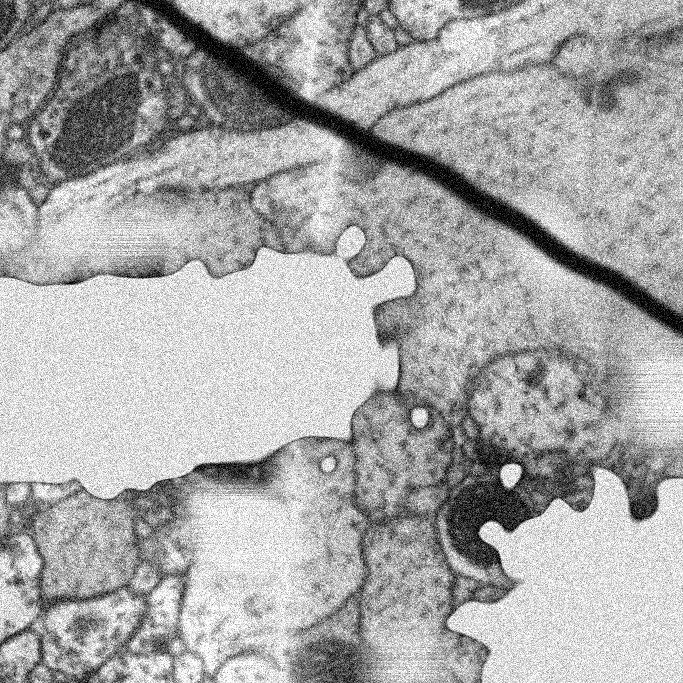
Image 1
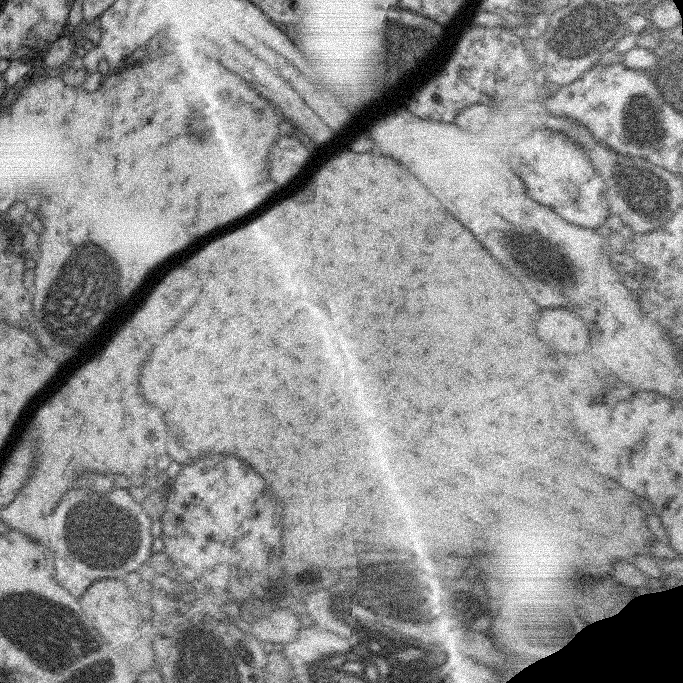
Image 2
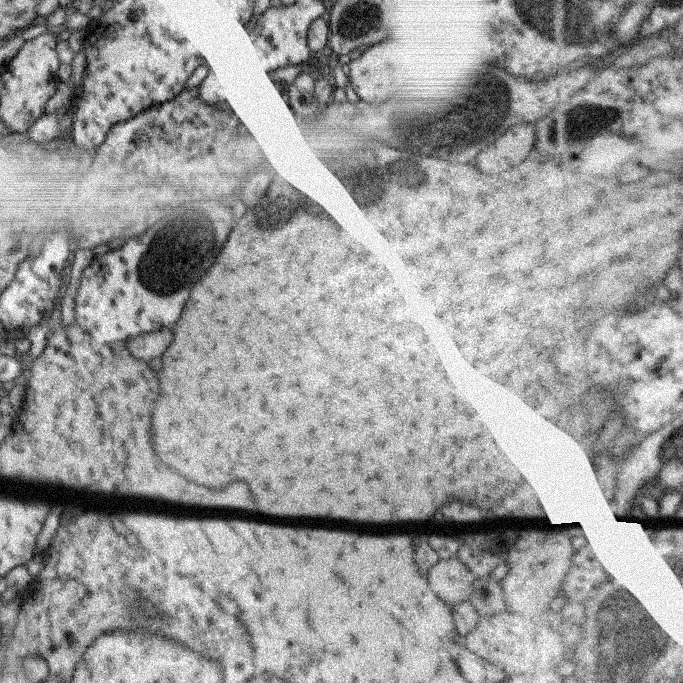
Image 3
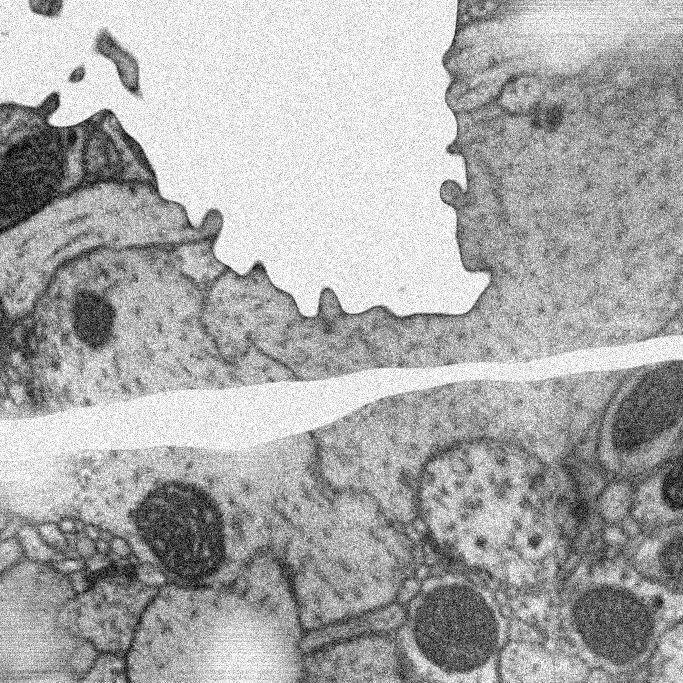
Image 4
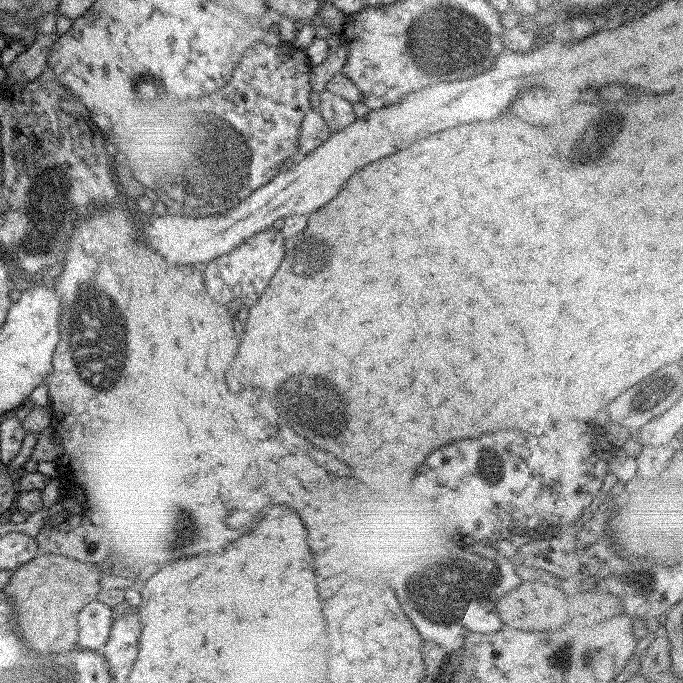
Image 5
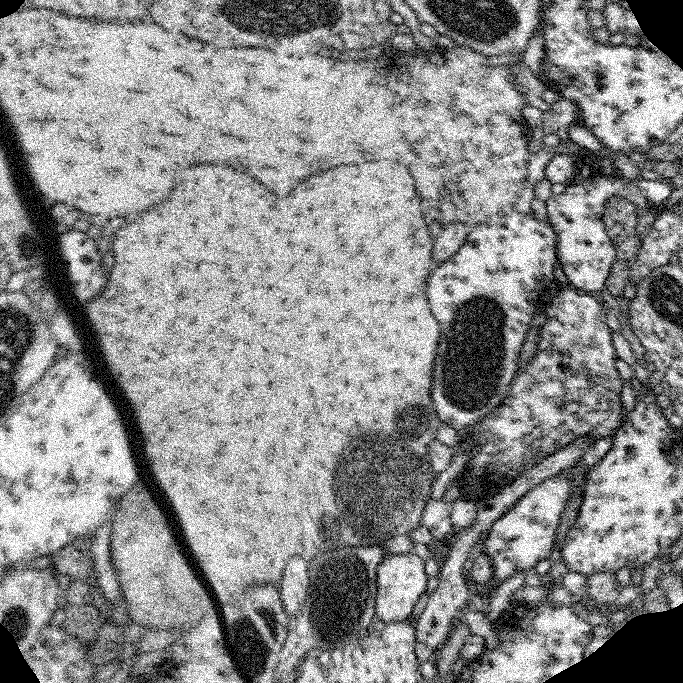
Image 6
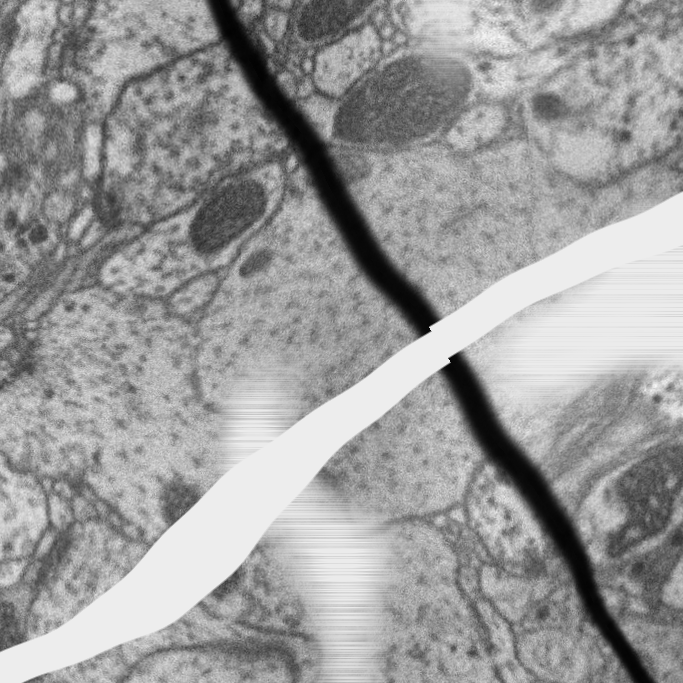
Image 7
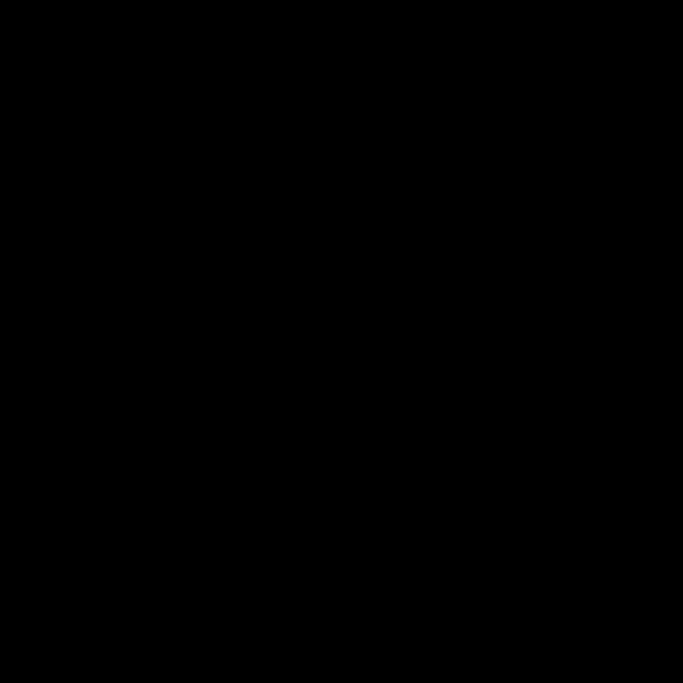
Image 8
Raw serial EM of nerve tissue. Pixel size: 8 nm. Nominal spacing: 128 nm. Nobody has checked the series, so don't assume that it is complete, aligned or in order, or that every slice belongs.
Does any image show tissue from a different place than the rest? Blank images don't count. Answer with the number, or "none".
none

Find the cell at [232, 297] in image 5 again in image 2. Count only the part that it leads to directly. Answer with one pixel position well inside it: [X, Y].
[291, 165]

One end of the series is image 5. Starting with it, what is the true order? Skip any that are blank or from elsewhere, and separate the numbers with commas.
5, 1, 4, 2, 7, 3, 6

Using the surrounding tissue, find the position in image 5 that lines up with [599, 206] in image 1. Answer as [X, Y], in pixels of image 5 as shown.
[572, 265]

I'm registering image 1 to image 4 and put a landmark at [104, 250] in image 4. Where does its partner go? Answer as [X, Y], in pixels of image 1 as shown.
[160, 205]

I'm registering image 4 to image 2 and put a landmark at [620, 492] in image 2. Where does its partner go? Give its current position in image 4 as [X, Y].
[676, 125]

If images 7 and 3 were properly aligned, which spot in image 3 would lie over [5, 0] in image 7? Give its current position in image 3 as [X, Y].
[2, 50]

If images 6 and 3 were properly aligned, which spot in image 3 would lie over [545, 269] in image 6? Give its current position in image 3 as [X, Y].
[77, 278]

